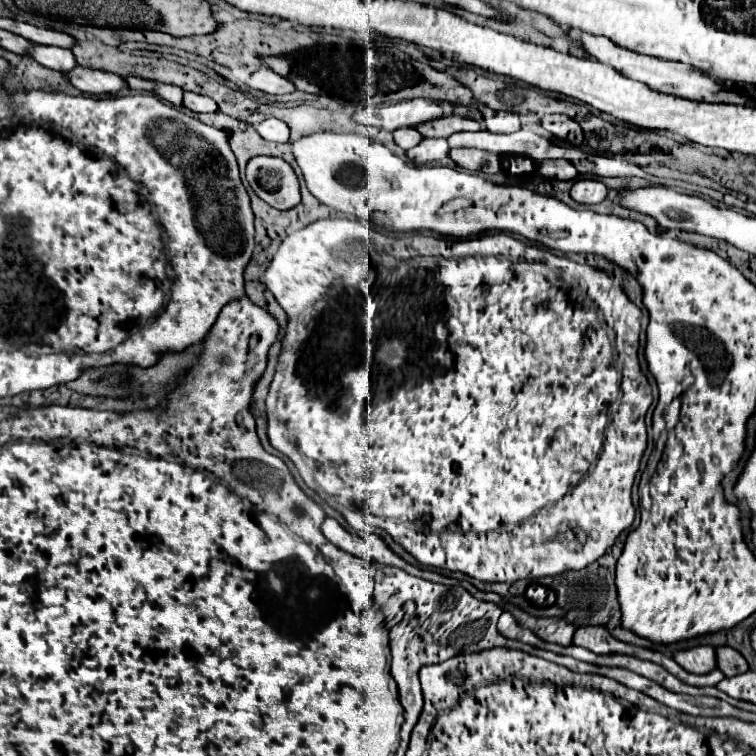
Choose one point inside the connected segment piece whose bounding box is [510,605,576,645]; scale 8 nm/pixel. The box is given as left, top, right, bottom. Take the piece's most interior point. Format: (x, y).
(555, 629)

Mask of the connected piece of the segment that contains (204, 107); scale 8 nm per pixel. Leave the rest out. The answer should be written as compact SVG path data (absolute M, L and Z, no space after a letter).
M190 91L184 93L184 107L188 107L194 113L216 113L218 111L218 105L214 99L198 95L198 93L190 93Z

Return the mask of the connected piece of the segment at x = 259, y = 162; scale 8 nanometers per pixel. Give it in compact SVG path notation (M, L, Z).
M252 157L246 165L246 179L252 191L274 209L286 211L300 203L298 177L280 157Z

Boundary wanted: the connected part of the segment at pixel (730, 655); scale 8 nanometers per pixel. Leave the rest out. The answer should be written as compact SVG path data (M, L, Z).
M718 647L716 649L716 663L718 663L718 669L726 677L732 677L732 675L748 671L746 659L736 649L732 649L732 647Z

